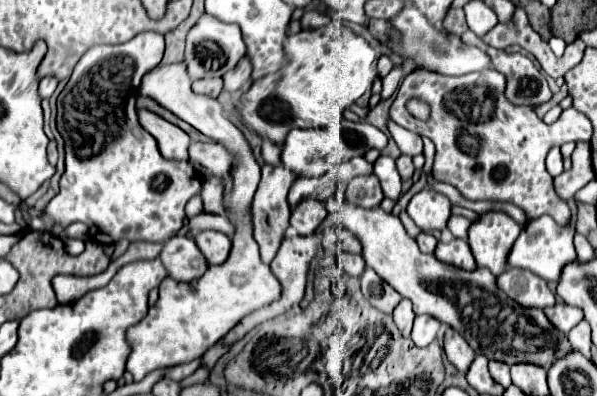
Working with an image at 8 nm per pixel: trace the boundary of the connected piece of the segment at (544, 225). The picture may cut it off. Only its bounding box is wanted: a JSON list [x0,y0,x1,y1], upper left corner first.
[507,200,577,282]

